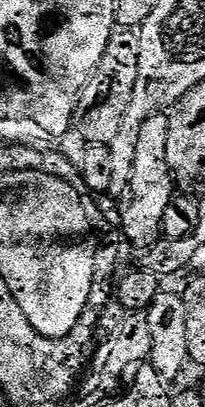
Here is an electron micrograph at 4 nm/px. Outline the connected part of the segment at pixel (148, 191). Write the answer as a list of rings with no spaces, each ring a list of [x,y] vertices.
[[[157,113],[141,124],[136,147],[133,151],[133,159],[128,170],[128,191],[120,205],[122,231],[136,247],[153,243],[159,236],[164,209],[173,195],[162,162],[163,123],[163,118]]]

